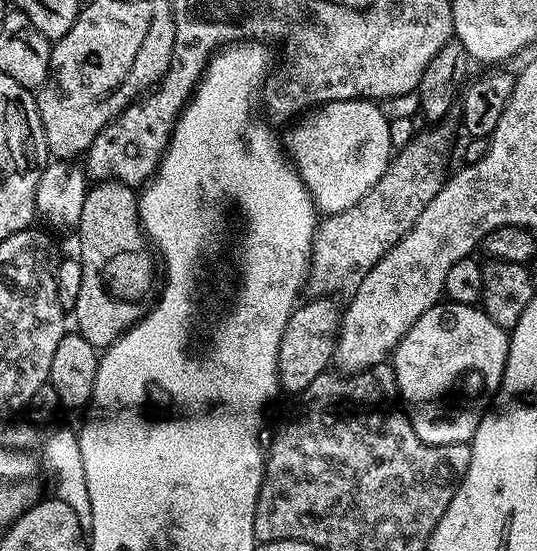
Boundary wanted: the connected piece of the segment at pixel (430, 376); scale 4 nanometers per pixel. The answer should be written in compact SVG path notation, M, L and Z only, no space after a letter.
M450 300L430 307L430 311L426 311L426 315L422 315L422 319L418 319L418 323L410 327L410 331L406 331L390 358L393 369L391 372L408 420L416 417L414 431L420 429L420 437L427 445L462 445L471 442L480 426L481 417L493 404L495 395L500 390L508 358L509 340L509 330L498 327L498 323L494 323L494 319L490 319L483 308Z

